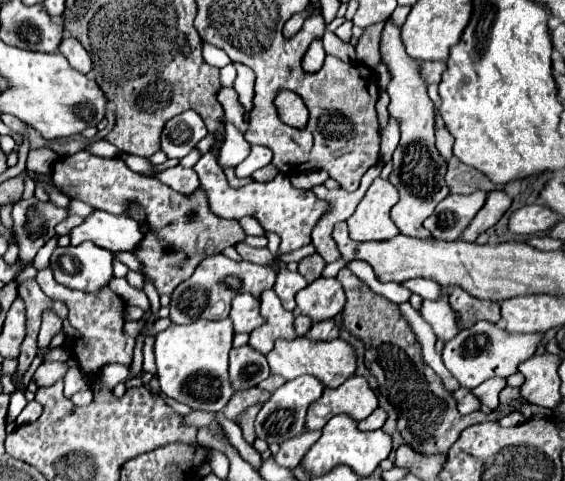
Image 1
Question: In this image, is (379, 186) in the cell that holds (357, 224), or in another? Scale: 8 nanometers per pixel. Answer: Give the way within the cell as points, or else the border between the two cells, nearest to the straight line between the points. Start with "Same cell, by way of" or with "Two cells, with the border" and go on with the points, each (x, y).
Same cell, by way of (374, 210)

